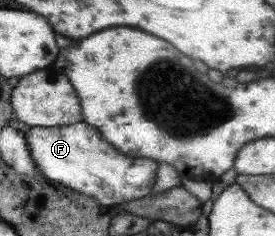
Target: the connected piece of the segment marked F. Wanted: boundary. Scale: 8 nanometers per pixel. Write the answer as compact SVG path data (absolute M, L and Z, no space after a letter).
M81 122L71 126L30 127L25 136L32 159L47 178L57 180L63 186L69 186L81 194L93 197L100 205L118 205L152 194L159 163L150 158L130 157L119 152L102 137L99 130L95 130L95 126Z

